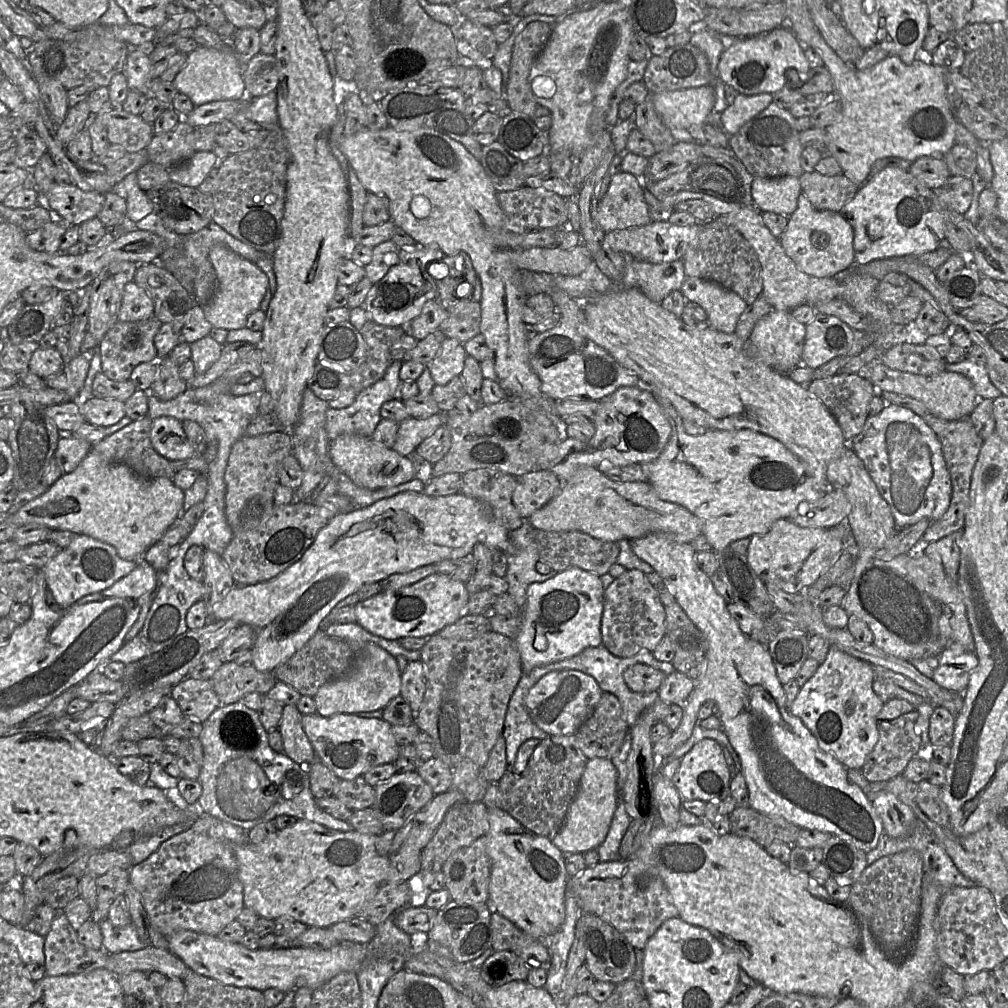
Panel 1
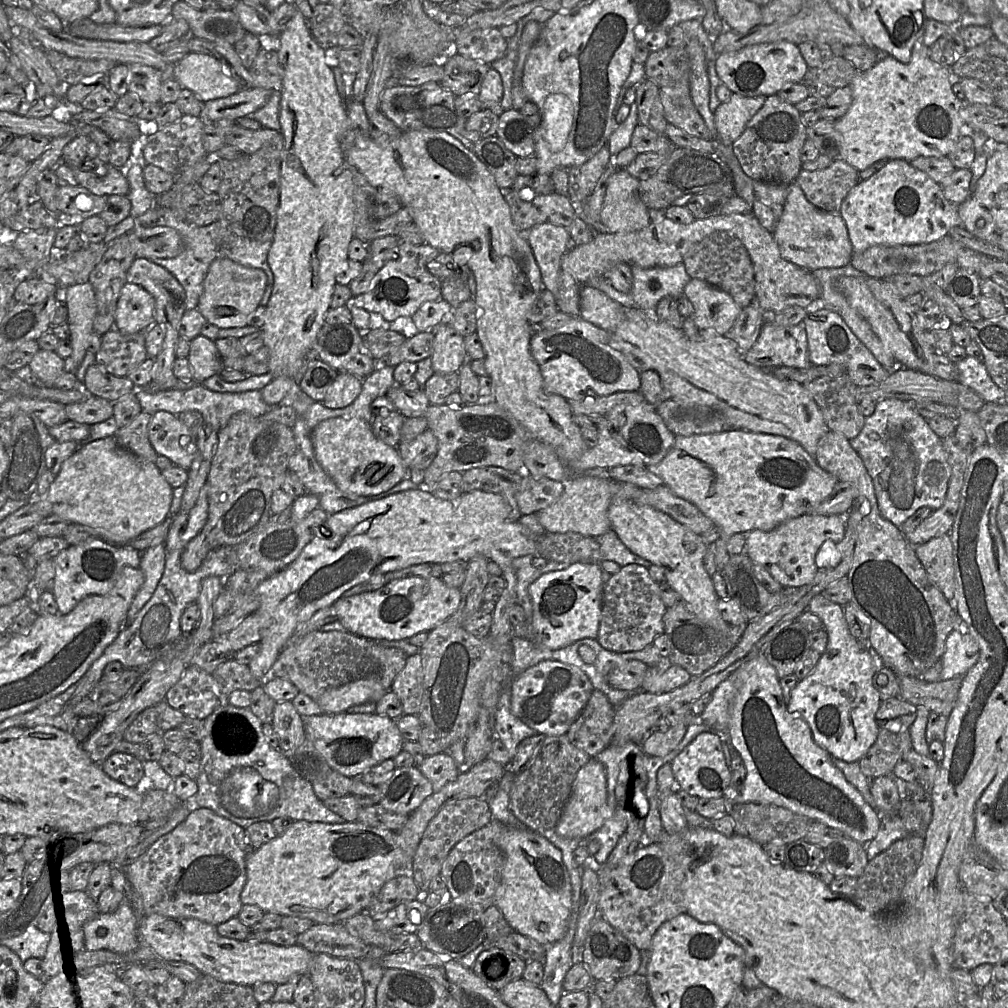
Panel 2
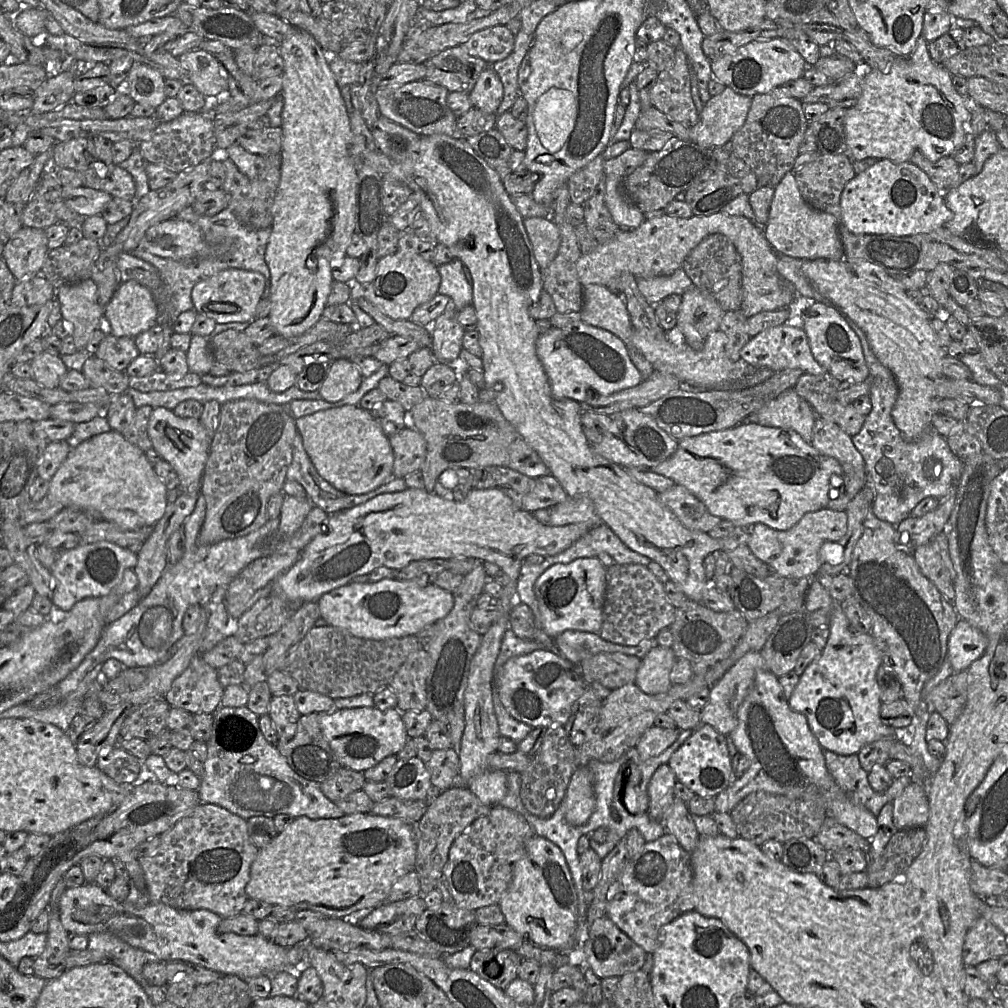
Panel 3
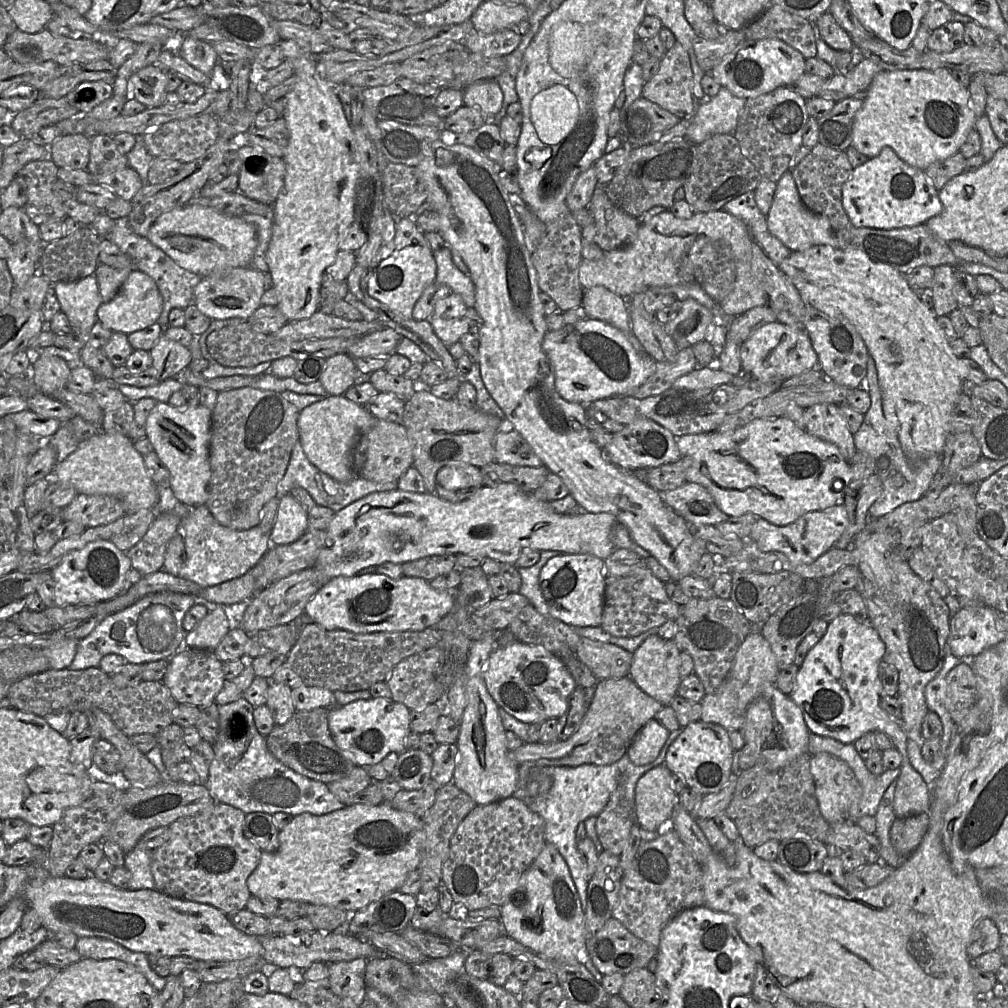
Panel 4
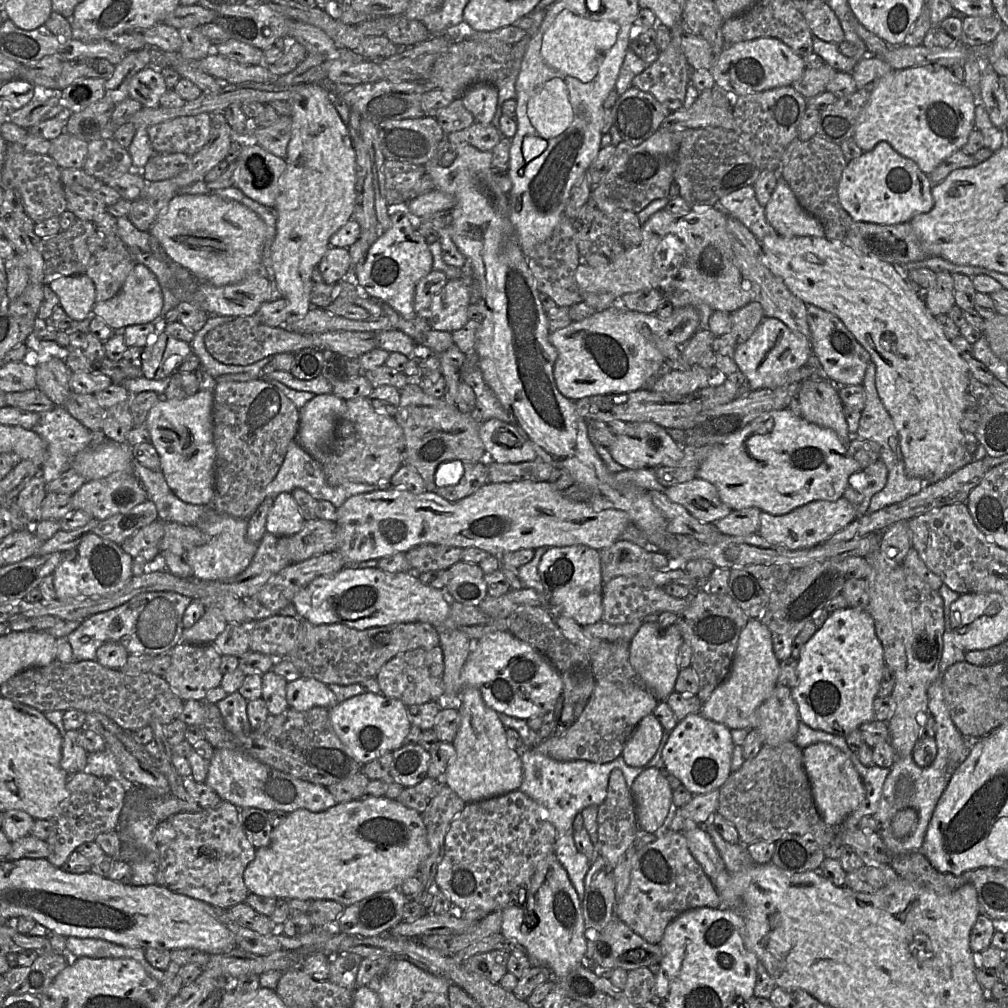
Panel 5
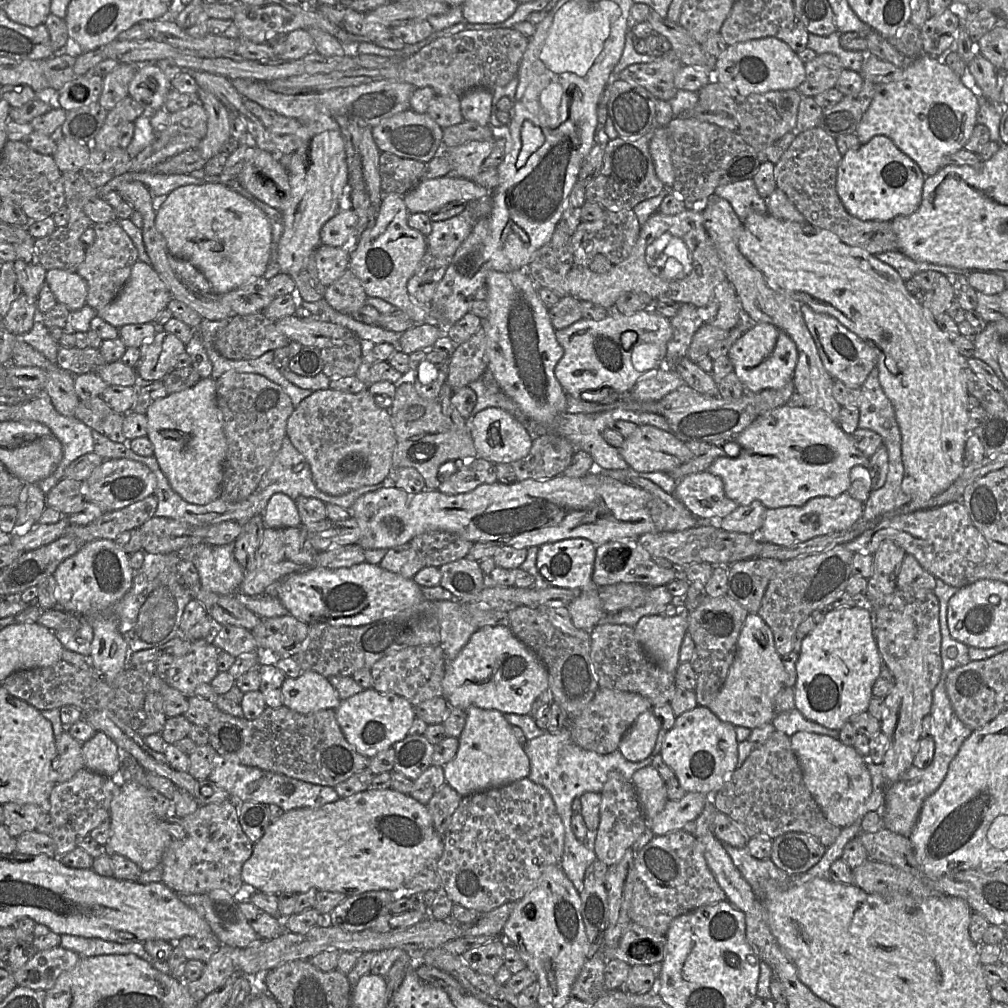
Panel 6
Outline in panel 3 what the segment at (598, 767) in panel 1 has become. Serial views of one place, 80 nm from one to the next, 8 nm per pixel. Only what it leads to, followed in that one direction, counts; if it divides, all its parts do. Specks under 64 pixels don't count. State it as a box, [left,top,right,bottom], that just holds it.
[560,766,595,826]

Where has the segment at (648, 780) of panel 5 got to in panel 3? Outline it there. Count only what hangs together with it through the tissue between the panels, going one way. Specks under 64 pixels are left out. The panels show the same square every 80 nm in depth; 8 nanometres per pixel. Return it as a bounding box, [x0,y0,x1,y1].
[647,764,677,821]

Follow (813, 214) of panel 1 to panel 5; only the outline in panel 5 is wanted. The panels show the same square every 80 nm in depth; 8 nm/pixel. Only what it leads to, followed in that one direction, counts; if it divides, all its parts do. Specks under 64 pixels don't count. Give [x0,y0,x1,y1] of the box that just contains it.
[765,175,825,237]

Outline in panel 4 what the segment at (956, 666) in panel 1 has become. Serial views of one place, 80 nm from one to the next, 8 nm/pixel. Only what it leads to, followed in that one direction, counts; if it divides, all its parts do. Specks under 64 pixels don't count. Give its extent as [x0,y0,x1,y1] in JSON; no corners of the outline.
[950,603,1001,659]

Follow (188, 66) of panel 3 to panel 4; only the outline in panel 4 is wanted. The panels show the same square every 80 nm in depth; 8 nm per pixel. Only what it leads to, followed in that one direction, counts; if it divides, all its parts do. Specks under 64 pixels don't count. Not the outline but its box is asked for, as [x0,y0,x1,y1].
[179,35,218,78]

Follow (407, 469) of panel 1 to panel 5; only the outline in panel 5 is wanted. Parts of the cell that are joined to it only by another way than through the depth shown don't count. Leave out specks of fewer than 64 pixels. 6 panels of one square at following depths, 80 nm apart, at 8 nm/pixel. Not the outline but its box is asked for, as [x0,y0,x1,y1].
[297,393,345,462]

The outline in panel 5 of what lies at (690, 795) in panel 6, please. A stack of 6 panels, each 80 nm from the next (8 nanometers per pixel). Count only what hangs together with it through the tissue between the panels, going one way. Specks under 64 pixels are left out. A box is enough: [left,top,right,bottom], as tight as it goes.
[668,790,719,832]

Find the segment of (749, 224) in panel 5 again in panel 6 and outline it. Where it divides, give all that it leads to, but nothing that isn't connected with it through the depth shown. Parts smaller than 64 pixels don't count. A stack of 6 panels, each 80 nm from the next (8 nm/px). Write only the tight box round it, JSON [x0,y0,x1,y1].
[715,179,768,222]

